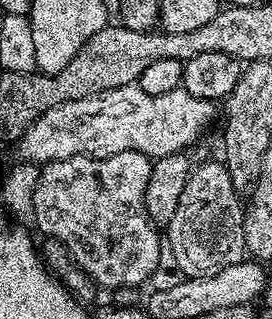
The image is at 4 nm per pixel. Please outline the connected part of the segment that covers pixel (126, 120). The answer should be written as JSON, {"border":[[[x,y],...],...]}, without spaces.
{"border":[[[133,84],[107,90],[89,98],[70,100],[50,108],[20,137],[18,149],[25,163],[47,164],[74,156],[105,158],[118,152],[142,152],[150,159],[187,151],[200,133],[216,118],[217,103],[210,98],[190,96],[184,89],[166,96],[146,96]]]}

